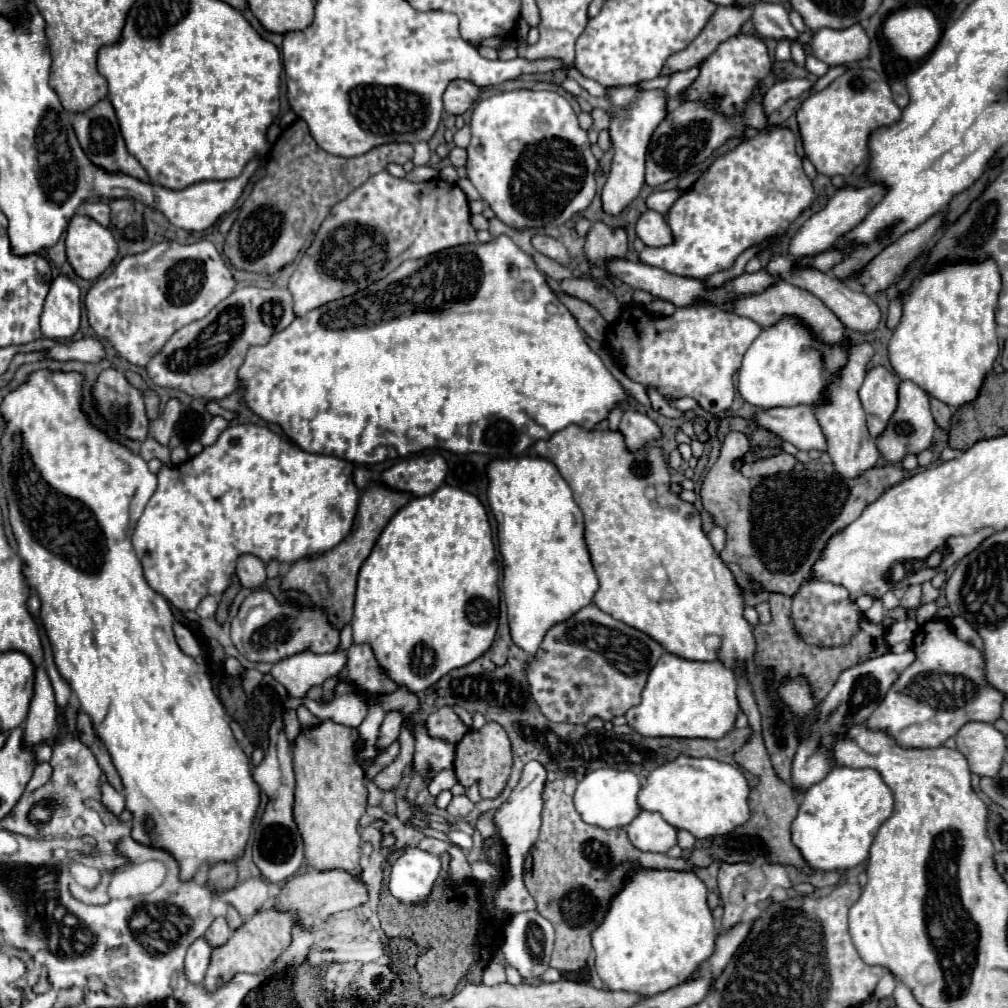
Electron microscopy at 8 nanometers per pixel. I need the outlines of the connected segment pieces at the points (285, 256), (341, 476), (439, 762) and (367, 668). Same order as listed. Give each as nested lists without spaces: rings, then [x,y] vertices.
[[[298,118],[272,146],[268,154],[266,176],[258,180],[244,200],[238,218],[234,220],[226,242],[224,256],[236,270],[252,274],[274,274],[292,264],[310,232],[316,232],[328,216],[330,208],[344,200],[372,174],[382,172],[386,164],[404,164],[412,160],[412,144],[382,144],[354,158],[342,158],[322,150],[308,132],[308,126]]]
[[[236,424],[230,426],[222,432],[220,440],[208,448],[204,448],[198,456],[194,456],[192,460],[176,466],[176,468],[168,468],[162,466],[162,470],[158,472],[158,488],[154,492],[154,496],[148,500],[142,516],[138,518],[136,530],[132,534],[132,546],[136,550],[138,560],[142,562],[144,568],[144,576],[148,580],[148,584],[162,594],[174,608],[178,610],[194,610],[196,604],[208,596],[208,594],[222,594],[228,586],[230,586],[230,576],[236,572],[236,560],[240,554],[244,552],[252,552],[254,556],[260,556],[260,560],[264,560],[264,564],[268,564],[270,560],[278,560],[278,562],[296,562],[300,560],[300,556],[318,556],[320,552],[324,552],[324,548],[332,548],[336,546],[352,528],[354,516],[356,516],[356,508],[358,508],[358,488],[354,486],[354,464],[348,460],[340,460],[336,456],[320,456],[320,454],[310,454],[304,452],[298,444],[290,442],[286,436],[266,428],[266,426],[256,426],[256,424]]]
[[[424,724],[414,726],[416,730],[416,752],[414,752],[414,770],[418,774],[426,774],[430,766],[430,776],[436,776],[444,768],[452,768],[454,764],[454,744],[444,744],[442,740],[430,738]]]
[[[352,644],[348,648],[346,666],[322,684],[322,704],[334,700],[334,688],[342,680],[350,682],[358,692],[368,692],[376,696],[398,690],[398,684],[378,664],[370,644]]]

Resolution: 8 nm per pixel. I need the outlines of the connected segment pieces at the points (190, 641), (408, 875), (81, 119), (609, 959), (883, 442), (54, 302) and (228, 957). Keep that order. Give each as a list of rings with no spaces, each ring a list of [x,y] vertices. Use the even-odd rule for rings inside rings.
[[[174,622],[174,634],[180,650],[188,656],[198,656],[201,654],[200,644],[192,631],[180,622]]]
[[[404,846],[390,870],[390,894],[404,906],[426,904],[440,870],[438,854],[424,852],[418,846]]]
[[[100,100],[94,108],[90,108],[90,110],[84,112],[84,114],[76,114],[74,120],[72,120],[72,126],[74,126],[74,132],[76,132],[76,136],[78,136],[78,142],[80,142],[82,150],[84,150],[84,154],[88,156],[88,160],[90,160],[94,166],[98,166],[98,168],[102,168],[102,170],[106,170],[106,172],[110,172],[110,174],[118,174],[118,172],[120,172],[120,174],[126,174],[126,176],[132,176],[132,178],[136,178],[136,180],[140,180],[140,182],[150,184],[150,178],[148,178],[146,170],[144,170],[144,168],[140,166],[140,162],[138,162],[134,156],[130,156],[128,150],[126,150],[124,138],[122,138],[122,134],[120,134],[118,118],[116,118],[114,108],[112,108],[112,104],[110,104],[108,100]]]
[[[632,872],[628,888],[612,900],[612,908],[604,924],[592,932],[592,946],[596,952],[596,972],[608,990],[626,990],[640,996],[654,996],[684,984],[692,978],[702,962],[714,952],[714,918],[706,904],[706,886],[694,872]]]
[[[906,380],[906,382],[900,382],[898,408],[892,414],[886,430],[876,438],[876,446],[878,446],[878,450],[886,462],[898,464],[898,462],[902,462],[902,458],[906,454],[918,454],[918,452],[926,450],[932,444],[934,430],[936,430],[936,424],[934,424],[934,418],[930,414],[928,394],[920,386],[916,386],[914,382]]]
[[[58,276],[44,302],[40,330],[50,340],[66,340],[80,326],[80,288],[66,276]]]
[[[272,908],[254,914],[244,926],[234,930],[228,944],[224,944],[224,948],[212,950],[212,960],[210,960],[210,966],[206,972],[204,988],[208,992],[214,992],[220,986],[228,984],[232,980],[232,976],[238,972],[262,974],[290,946],[290,942],[292,942],[290,930],[292,930],[292,924],[288,924],[288,916],[276,916],[276,912],[272,912]]]

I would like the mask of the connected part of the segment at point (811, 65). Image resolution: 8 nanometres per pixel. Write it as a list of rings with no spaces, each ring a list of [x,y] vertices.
[[[808,56],[806,58],[806,70],[810,72],[810,74],[814,74],[814,76],[824,76],[826,72],[828,72],[828,66],[824,64],[824,62],[820,62],[820,60],[812,60],[812,56]]]

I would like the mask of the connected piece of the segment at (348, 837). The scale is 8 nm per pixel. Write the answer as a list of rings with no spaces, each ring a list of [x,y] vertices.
[[[324,720],[314,730],[304,730],[296,744],[294,744],[294,776],[296,776],[296,792],[294,792],[294,822],[300,830],[300,836],[304,840],[304,858],[306,864],[314,870],[344,870],[352,878],[362,876],[360,868],[360,832],[358,832],[358,820],[366,812],[366,774],[364,766],[356,760],[356,742],[358,742],[358,730],[334,724],[332,720]]]

